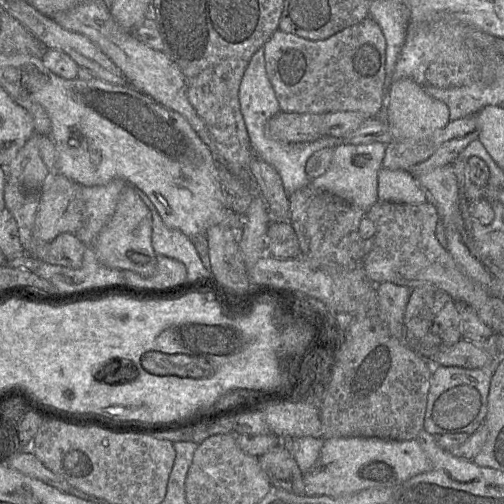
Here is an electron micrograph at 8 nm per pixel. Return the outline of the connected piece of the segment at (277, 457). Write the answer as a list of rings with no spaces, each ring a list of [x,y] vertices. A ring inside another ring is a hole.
[[[279,444],[258,457],[271,485],[296,495],[305,495],[303,474],[290,451]]]

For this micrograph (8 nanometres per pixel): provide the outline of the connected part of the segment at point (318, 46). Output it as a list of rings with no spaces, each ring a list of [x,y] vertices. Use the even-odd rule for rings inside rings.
[[[372,17],[319,41],[277,30],[263,48],[267,76],[283,113],[354,112],[365,119],[379,113],[386,77],[386,40]]]

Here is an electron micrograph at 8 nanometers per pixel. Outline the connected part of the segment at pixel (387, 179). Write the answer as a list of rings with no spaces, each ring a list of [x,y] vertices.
[[[384,167],[378,174],[378,200],[414,205],[426,202],[416,177],[404,170]]]

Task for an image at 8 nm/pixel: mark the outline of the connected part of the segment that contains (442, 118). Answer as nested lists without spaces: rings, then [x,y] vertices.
[[[404,78],[390,86],[387,122],[395,141],[420,141],[430,138],[451,121],[449,108],[444,102],[430,96],[413,80]]]

